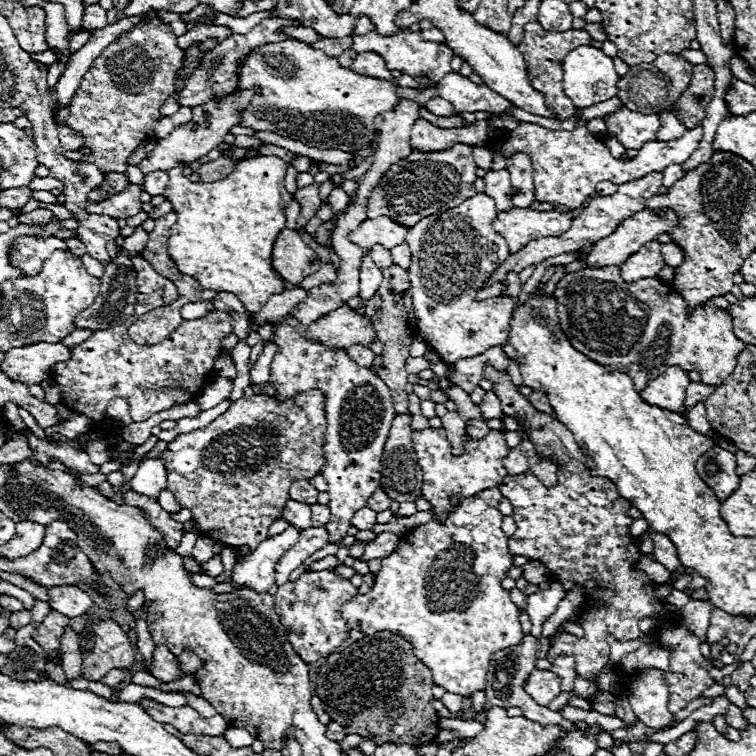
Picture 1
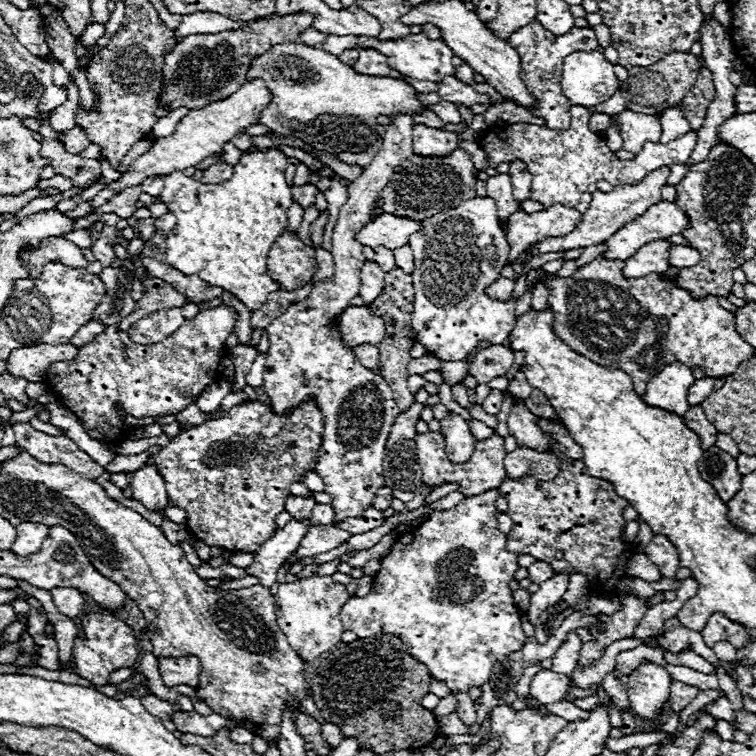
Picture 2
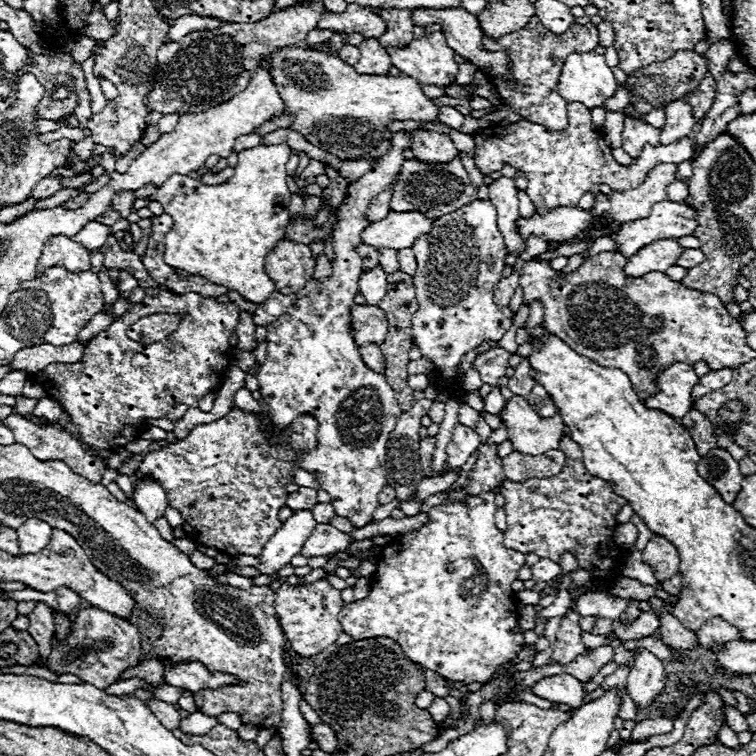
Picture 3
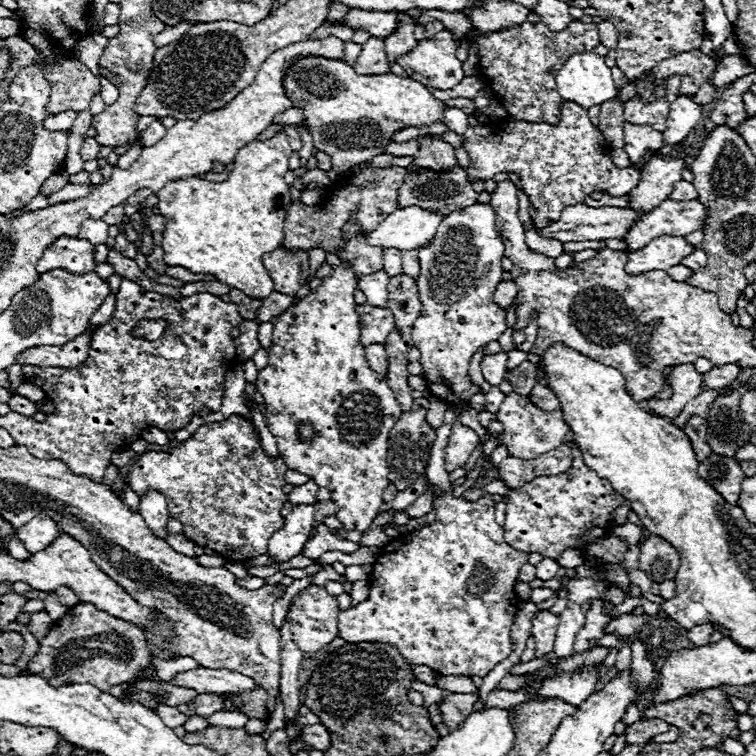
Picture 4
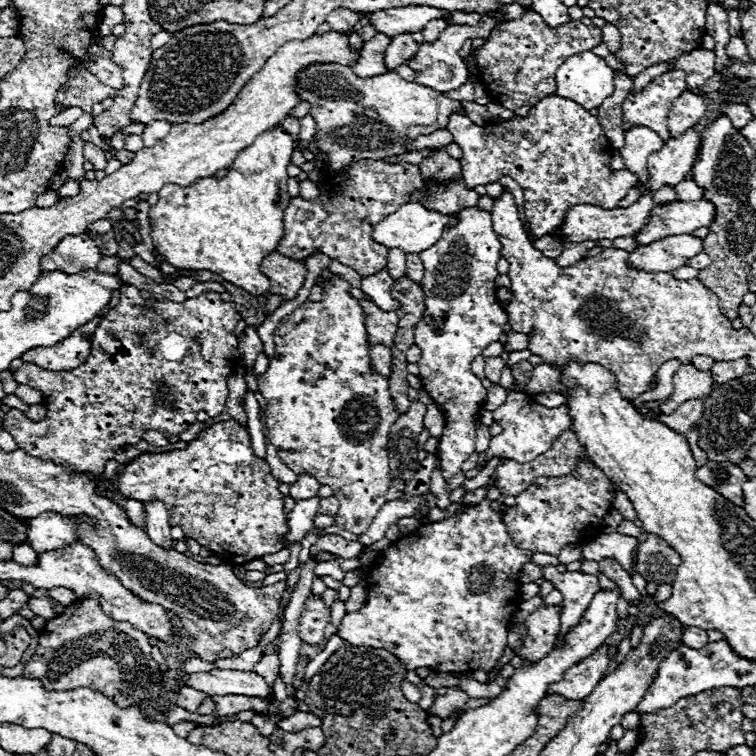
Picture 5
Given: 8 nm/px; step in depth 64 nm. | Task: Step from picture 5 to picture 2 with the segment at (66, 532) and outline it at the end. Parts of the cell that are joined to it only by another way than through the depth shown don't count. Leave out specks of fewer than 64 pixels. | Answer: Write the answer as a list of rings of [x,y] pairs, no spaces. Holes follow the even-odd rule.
[[[22,522],[16,526],[16,530],[18,530],[18,534],[10,548],[10,552],[16,556],[26,556],[26,554],[38,552],[44,538],[48,536],[48,526],[38,524],[38,522]]]

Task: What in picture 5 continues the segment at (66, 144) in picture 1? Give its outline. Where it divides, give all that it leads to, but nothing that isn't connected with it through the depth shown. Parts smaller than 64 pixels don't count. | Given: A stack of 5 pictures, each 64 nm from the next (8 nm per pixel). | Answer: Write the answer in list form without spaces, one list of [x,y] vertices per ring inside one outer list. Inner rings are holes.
[[[86,142],[84,144],[84,158],[94,162],[94,168],[96,170],[104,170],[106,168],[106,156],[104,156],[104,150],[100,146],[96,146],[94,142]]]

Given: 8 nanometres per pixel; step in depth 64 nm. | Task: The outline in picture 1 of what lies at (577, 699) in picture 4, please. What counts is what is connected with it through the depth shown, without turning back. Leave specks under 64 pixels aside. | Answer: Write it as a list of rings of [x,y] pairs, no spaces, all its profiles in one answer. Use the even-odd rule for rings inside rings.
[[[532,670],[524,682],[524,690],[540,706],[548,706],[560,694],[560,678],[548,670]]]

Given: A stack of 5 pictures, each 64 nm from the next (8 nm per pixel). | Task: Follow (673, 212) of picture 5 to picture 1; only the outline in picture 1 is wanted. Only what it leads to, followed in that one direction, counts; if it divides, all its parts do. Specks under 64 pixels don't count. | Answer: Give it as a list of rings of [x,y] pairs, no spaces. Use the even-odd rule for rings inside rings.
[[[650,210],[636,212],[630,220],[620,222],[612,236],[598,240],[590,252],[582,254],[578,260],[584,260],[588,268],[620,266],[632,252],[642,248],[646,242],[654,240],[658,234],[668,232],[678,222],[674,212],[668,212],[666,218],[658,218]]]

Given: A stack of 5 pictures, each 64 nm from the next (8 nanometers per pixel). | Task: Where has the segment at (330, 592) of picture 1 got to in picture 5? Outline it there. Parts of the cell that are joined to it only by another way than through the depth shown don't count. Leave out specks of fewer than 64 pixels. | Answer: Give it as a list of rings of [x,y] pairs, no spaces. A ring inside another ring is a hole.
[[[310,592],[306,598],[306,608],[300,616],[300,626],[298,626],[300,640],[310,646],[320,644],[322,640],[326,640],[324,628],[328,622],[330,622],[330,608],[324,604],[322,598],[316,598],[314,592]]]

